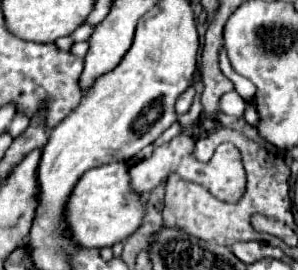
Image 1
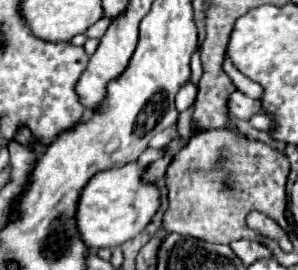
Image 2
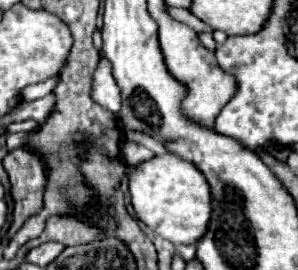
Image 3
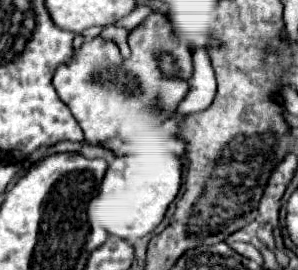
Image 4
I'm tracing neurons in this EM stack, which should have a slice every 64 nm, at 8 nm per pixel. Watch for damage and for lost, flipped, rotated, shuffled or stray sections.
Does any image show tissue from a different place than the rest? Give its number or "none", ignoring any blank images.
none

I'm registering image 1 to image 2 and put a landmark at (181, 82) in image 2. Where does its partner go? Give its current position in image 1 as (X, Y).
(183, 82)

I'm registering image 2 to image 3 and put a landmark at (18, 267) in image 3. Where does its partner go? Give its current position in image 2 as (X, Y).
(274, 265)

